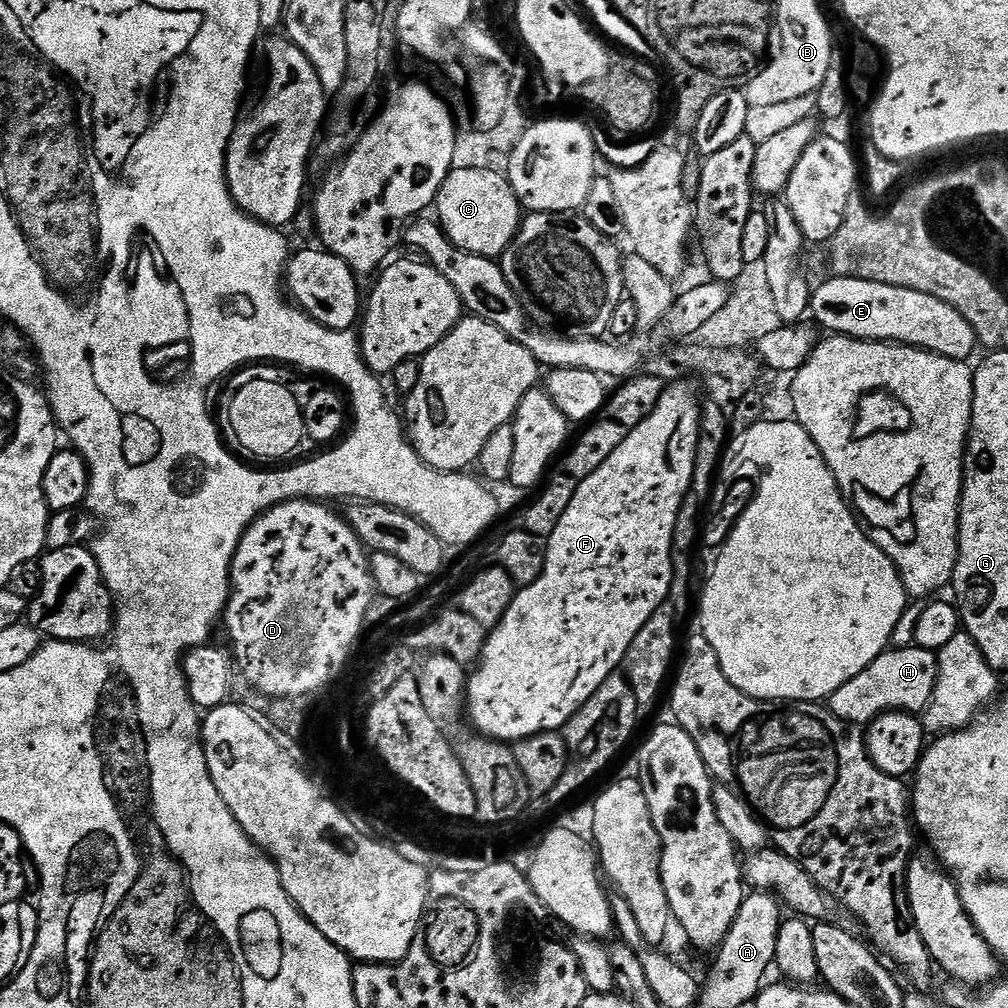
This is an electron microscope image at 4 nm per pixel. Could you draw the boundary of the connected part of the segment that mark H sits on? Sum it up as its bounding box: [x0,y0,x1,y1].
[826,647,938,725]

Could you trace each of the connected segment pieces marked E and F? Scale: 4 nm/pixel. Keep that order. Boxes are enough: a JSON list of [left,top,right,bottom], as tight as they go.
[[810,275,978,361],[466,382,702,742]]

